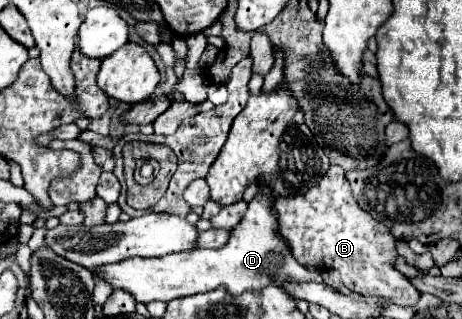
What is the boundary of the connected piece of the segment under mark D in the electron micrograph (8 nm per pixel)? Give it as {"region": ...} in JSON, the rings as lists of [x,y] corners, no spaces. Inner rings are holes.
{"region":[[[258,193],[250,203],[242,223],[230,235],[230,241],[222,249],[194,249],[192,253],[172,253],[166,257],[144,259],[132,257],[128,261],[102,265],[94,273],[104,279],[112,289],[122,289],[130,293],[136,303],[150,301],[172,301],[178,297],[188,297],[196,293],[212,291],[220,285],[236,297],[248,289],[262,289],[266,285],[278,285],[282,279],[290,277],[292,281],[322,281],[318,273],[306,271],[292,255],[290,247],[276,235],[278,219],[270,211],[272,197],[270,193]]]}

